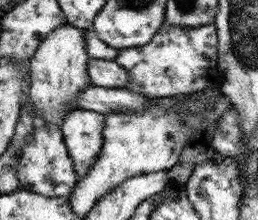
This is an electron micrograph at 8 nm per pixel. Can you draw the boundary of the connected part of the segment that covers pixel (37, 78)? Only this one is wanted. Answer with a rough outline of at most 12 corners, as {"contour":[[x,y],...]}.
{"contour":[[63,24],[29,60],[28,100],[60,126],[91,85],[85,29]]}

